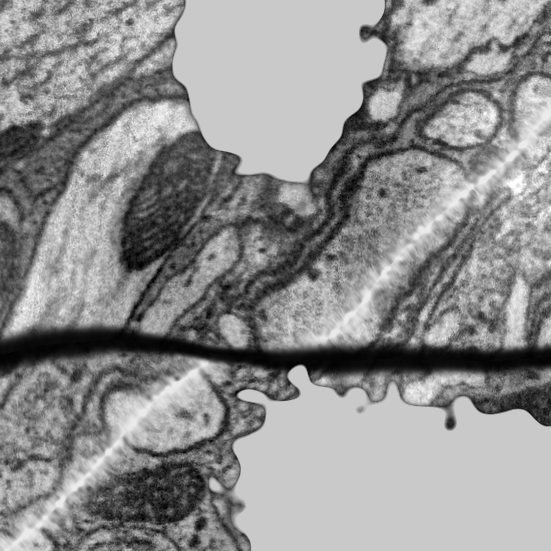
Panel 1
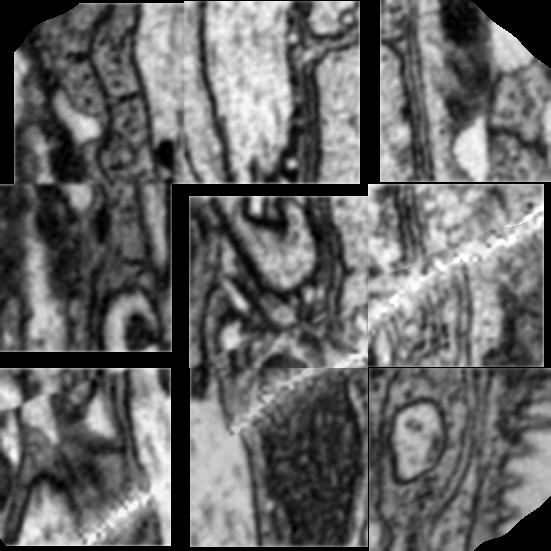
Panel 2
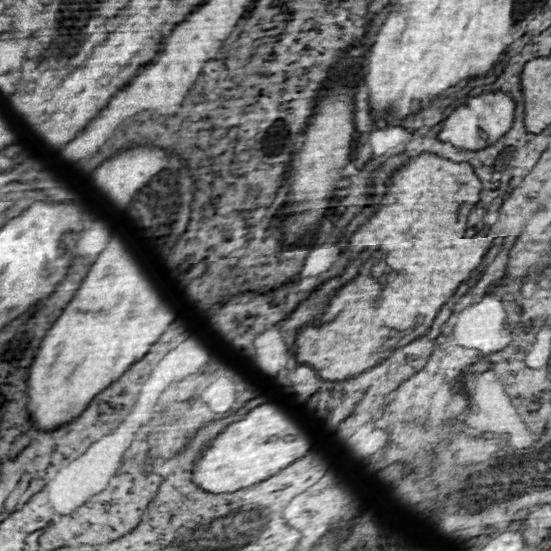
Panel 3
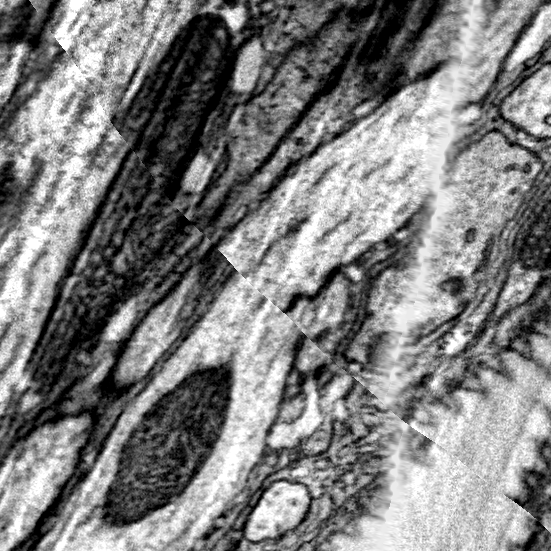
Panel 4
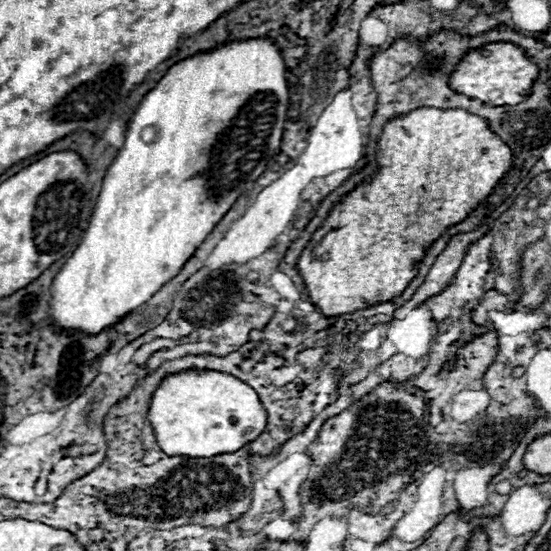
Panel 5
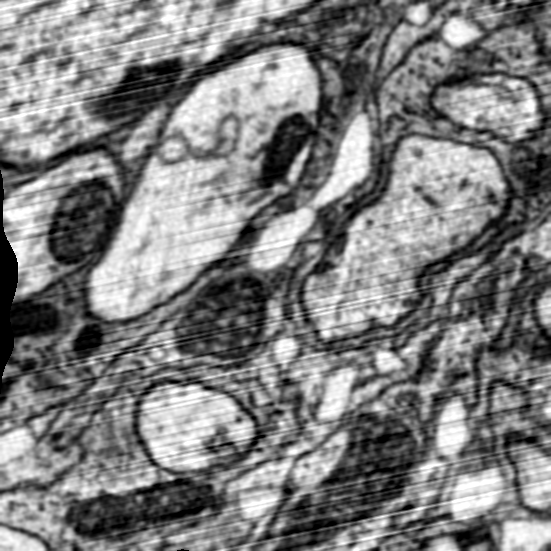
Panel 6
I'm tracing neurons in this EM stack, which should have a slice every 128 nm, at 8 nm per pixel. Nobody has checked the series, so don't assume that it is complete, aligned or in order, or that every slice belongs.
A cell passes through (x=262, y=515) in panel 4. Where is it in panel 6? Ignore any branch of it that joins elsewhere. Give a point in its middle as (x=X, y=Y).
(x=187, y=428)

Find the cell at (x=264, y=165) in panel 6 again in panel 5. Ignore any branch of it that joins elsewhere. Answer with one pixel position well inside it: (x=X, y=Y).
(x=221, y=115)

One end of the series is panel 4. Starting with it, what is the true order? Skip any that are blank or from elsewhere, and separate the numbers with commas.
4, 2, 3, 1, 5, 6

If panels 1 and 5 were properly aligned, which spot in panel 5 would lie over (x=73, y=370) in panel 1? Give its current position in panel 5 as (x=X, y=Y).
(x=137, y=392)

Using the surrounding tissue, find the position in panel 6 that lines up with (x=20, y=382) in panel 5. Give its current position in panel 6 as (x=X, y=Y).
(x=26, y=392)

